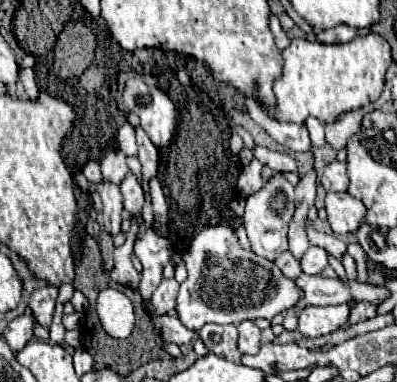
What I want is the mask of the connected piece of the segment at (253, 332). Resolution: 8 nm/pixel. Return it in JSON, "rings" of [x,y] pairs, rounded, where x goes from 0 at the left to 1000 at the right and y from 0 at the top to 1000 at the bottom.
{"rings":[[[635,840],[599,851],[599,919],[610,929],[645,929],[655,919],[655,861]]]}

